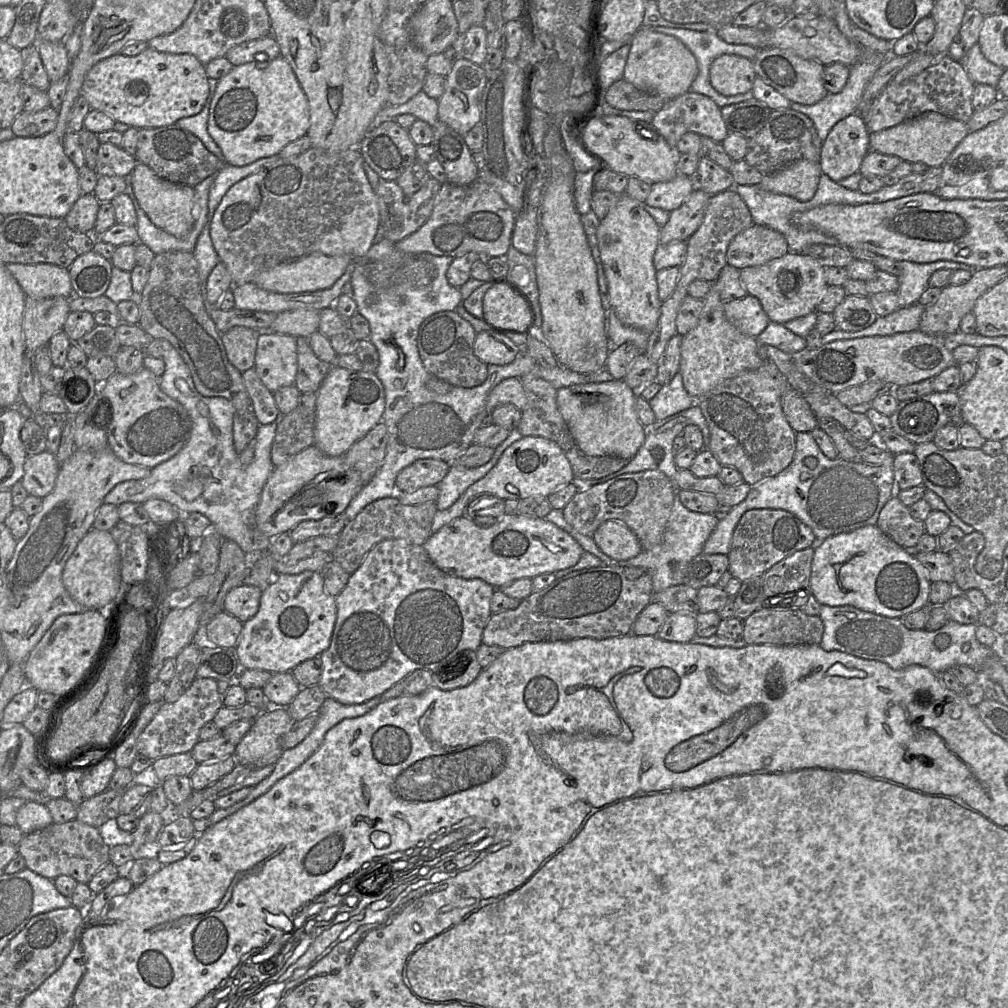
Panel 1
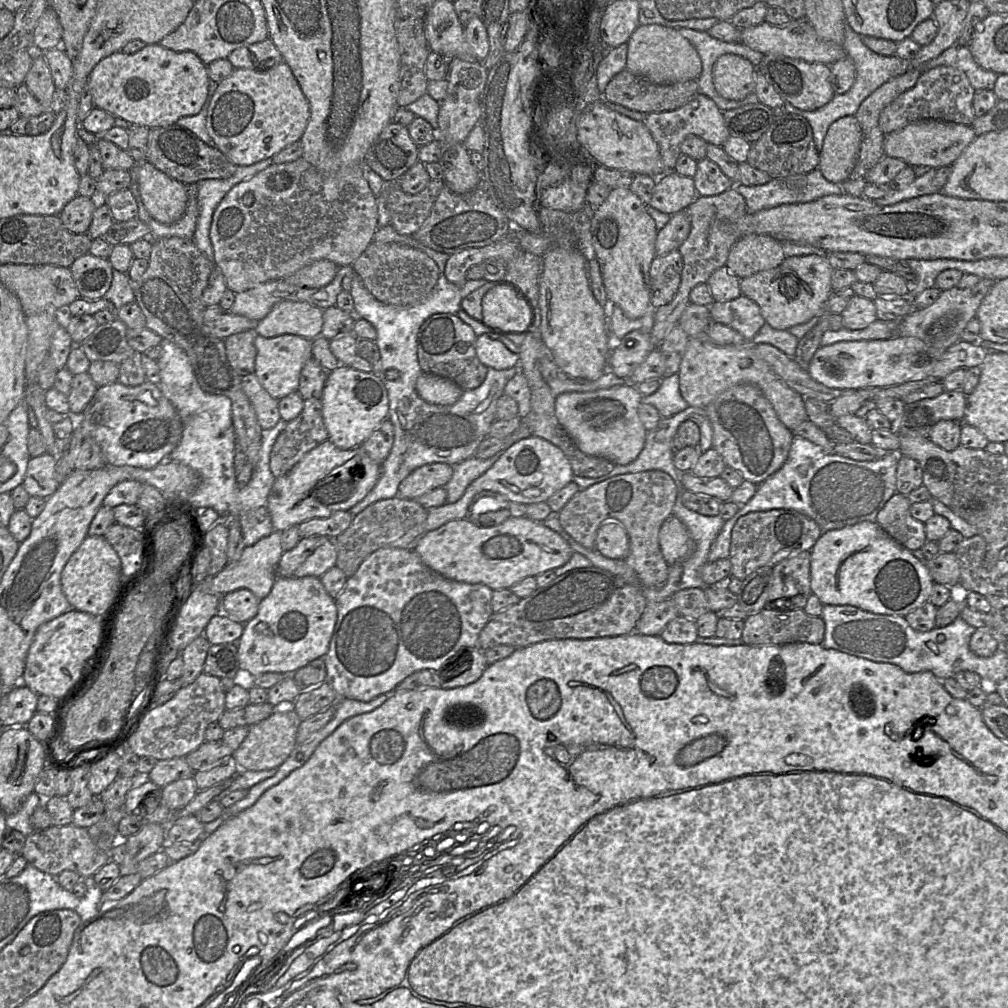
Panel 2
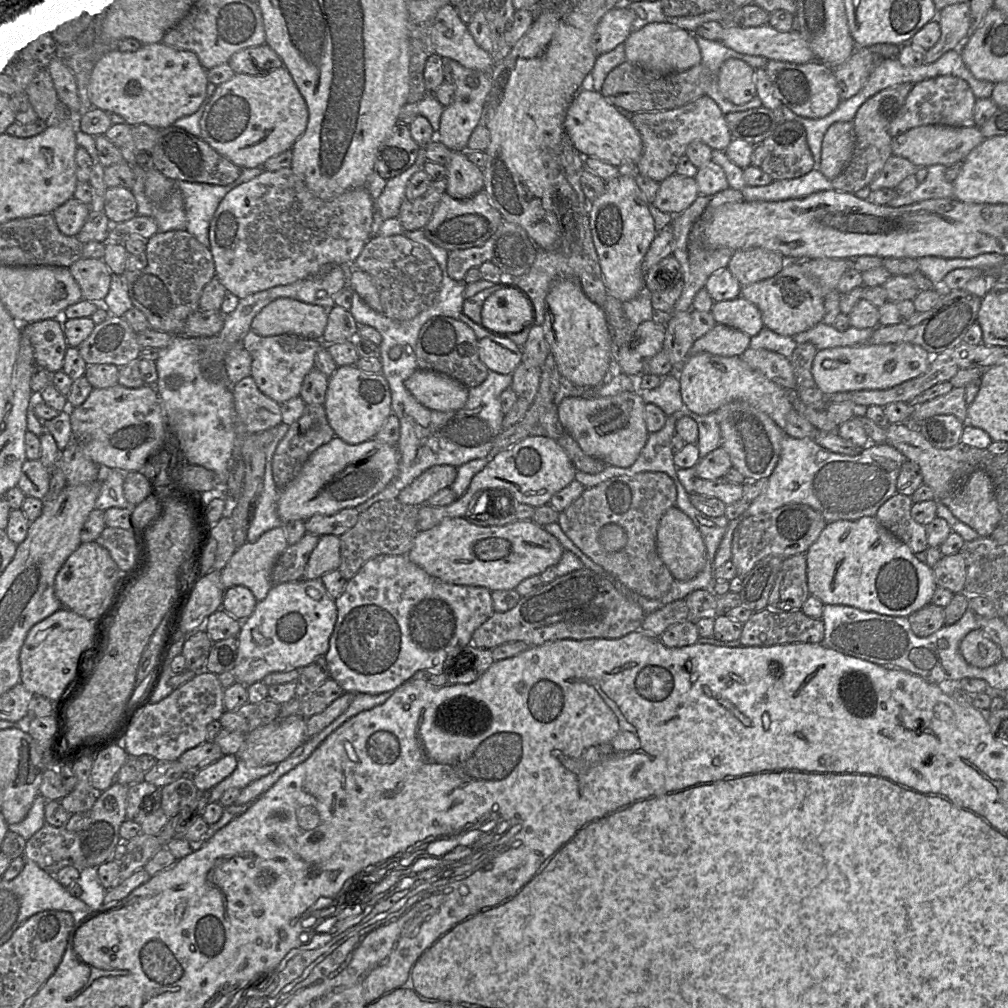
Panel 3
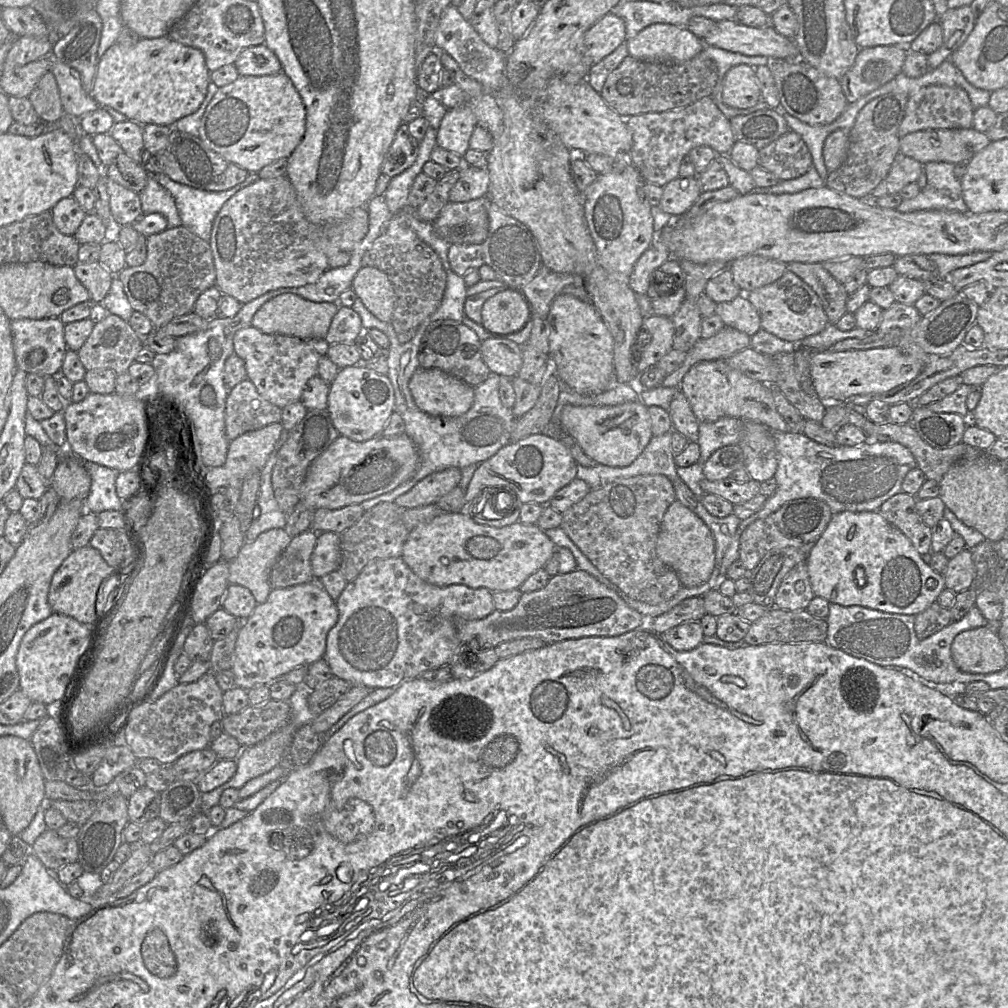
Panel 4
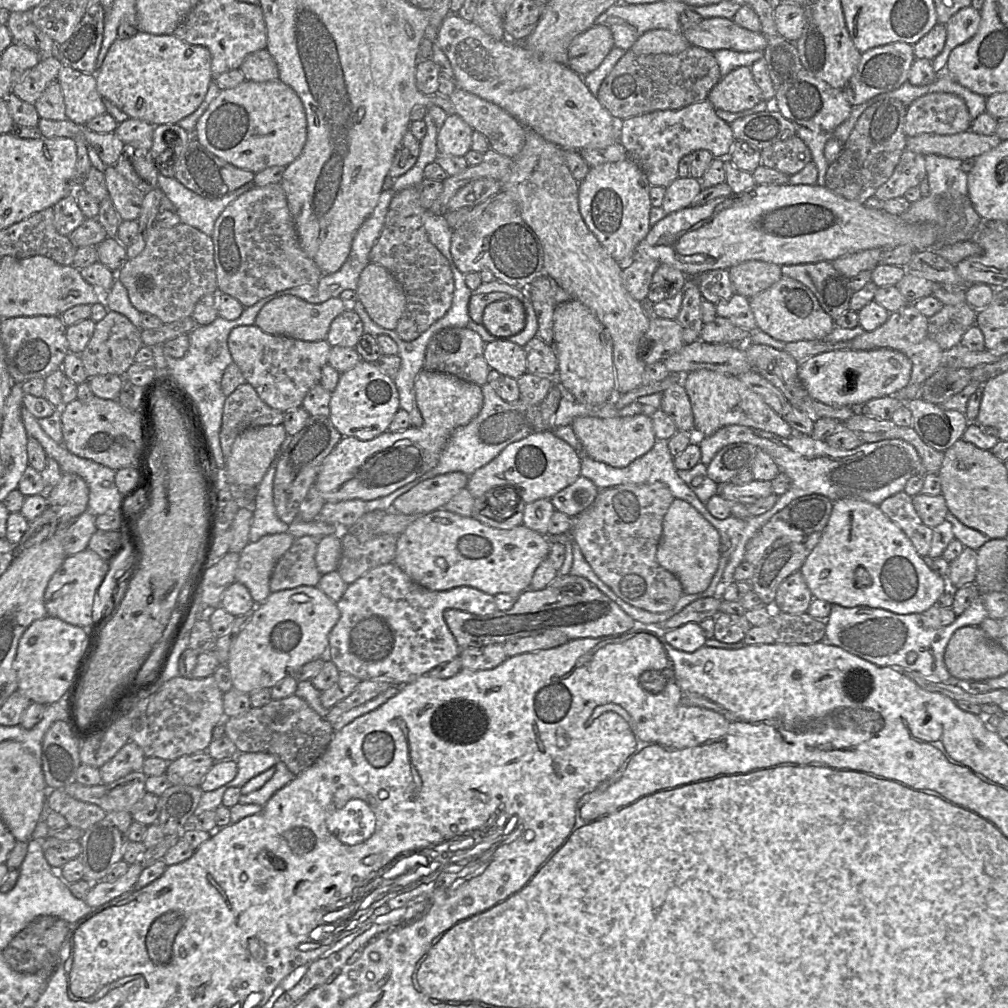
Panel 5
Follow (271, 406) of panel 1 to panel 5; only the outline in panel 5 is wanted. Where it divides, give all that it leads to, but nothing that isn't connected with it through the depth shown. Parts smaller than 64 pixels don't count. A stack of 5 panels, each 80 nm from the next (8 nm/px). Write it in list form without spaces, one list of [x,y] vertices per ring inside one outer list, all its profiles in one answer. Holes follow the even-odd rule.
[[[249,383],[239,385],[223,405],[219,438],[224,458],[229,456],[235,438],[244,430],[282,423],[283,412],[263,402]]]

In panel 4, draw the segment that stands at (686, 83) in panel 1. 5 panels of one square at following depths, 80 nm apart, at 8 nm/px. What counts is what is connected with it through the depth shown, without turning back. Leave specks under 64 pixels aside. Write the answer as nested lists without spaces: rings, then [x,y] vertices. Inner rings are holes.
[[[656,23],[627,41],[628,54],[634,58],[661,63],[683,63],[703,50],[703,40],[687,28]]]

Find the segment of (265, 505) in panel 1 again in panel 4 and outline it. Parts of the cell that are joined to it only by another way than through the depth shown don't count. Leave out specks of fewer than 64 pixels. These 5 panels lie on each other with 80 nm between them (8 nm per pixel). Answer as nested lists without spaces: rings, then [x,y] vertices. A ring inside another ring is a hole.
[[[405,434],[393,438],[376,436],[364,442],[355,442],[340,435],[309,466],[300,491],[300,501],[314,511],[360,505],[410,480],[418,466],[418,450]]]

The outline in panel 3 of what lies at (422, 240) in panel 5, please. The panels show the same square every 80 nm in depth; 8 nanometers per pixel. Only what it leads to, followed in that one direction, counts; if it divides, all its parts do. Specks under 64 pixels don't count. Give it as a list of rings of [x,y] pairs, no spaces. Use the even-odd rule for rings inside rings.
[[[404,235],[371,237],[355,260],[354,267],[371,276],[383,314],[391,319],[413,319],[433,304],[441,289],[442,272],[437,261],[422,244]]]

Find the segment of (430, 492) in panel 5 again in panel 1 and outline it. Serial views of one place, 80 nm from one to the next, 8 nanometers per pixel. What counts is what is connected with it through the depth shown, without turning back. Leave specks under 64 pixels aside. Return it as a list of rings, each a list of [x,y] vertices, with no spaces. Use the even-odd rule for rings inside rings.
[[[436,459],[417,460],[402,469],[396,477],[396,492],[411,493],[427,486],[438,486],[450,469],[450,464]]]

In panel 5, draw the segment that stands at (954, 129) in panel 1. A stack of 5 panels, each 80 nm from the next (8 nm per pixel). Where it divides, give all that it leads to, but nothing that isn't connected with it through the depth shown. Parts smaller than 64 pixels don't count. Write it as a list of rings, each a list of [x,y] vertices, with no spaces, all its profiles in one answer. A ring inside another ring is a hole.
[[[971,130],[953,135],[923,133],[907,137],[906,150],[924,156],[935,154],[964,160],[976,158],[997,147],[1001,142],[1001,139],[995,134],[980,135]]]

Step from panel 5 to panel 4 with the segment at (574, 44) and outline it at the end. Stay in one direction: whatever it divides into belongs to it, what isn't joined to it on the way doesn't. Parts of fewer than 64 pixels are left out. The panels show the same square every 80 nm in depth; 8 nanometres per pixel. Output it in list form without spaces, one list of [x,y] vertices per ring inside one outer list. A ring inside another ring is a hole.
[[[608,13],[597,21],[583,35],[584,53],[593,66],[611,54],[626,40],[626,28],[623,19]]]

